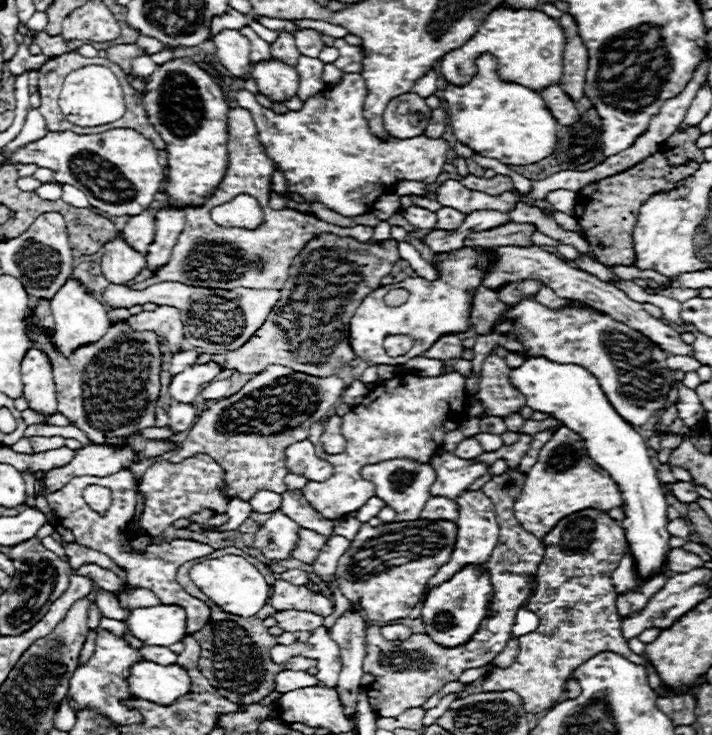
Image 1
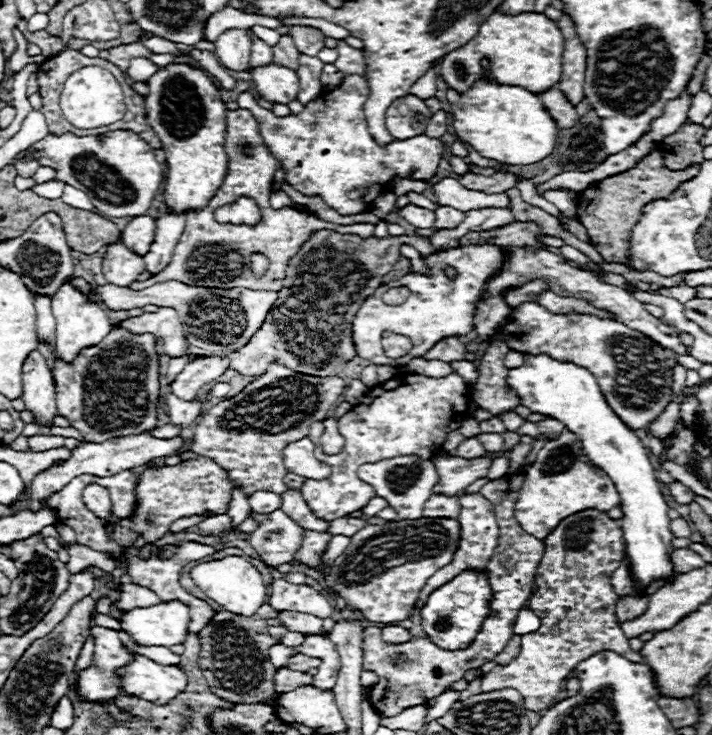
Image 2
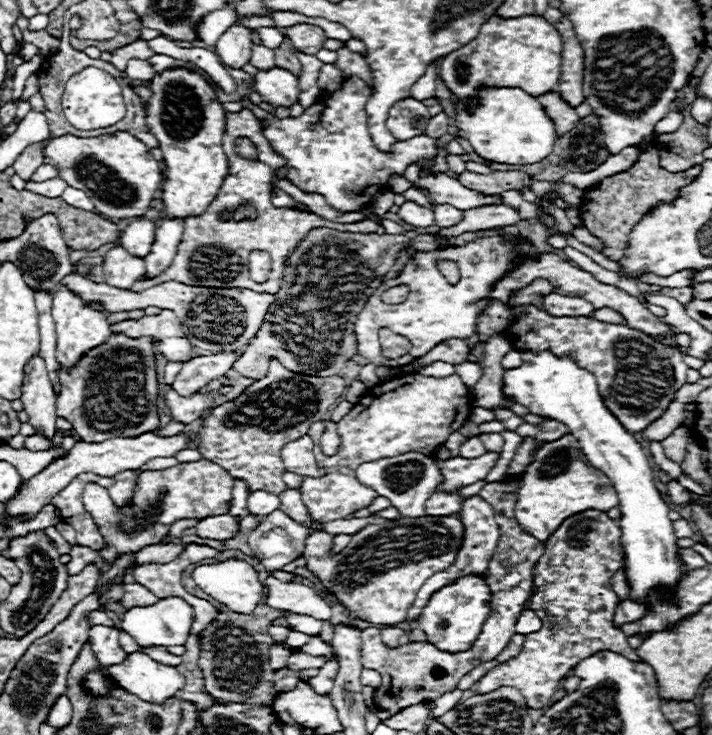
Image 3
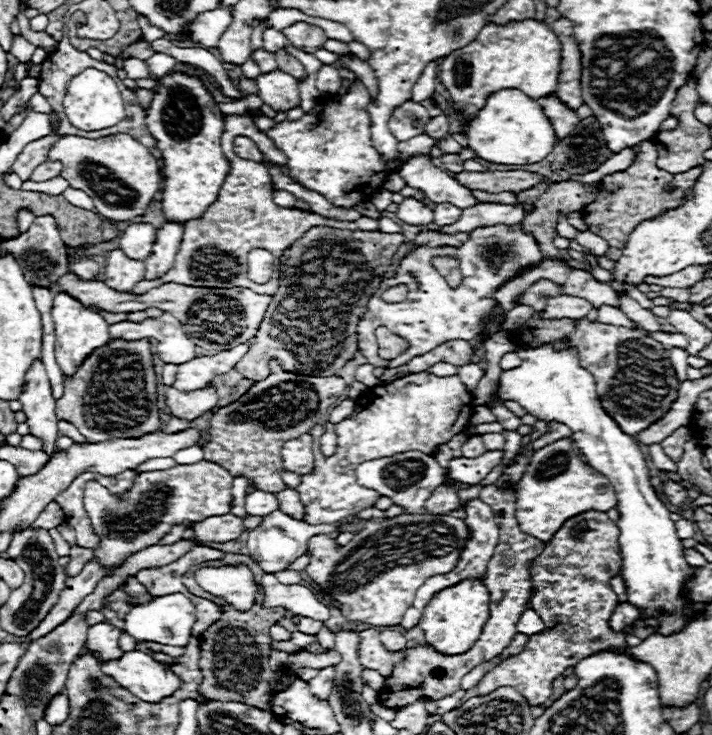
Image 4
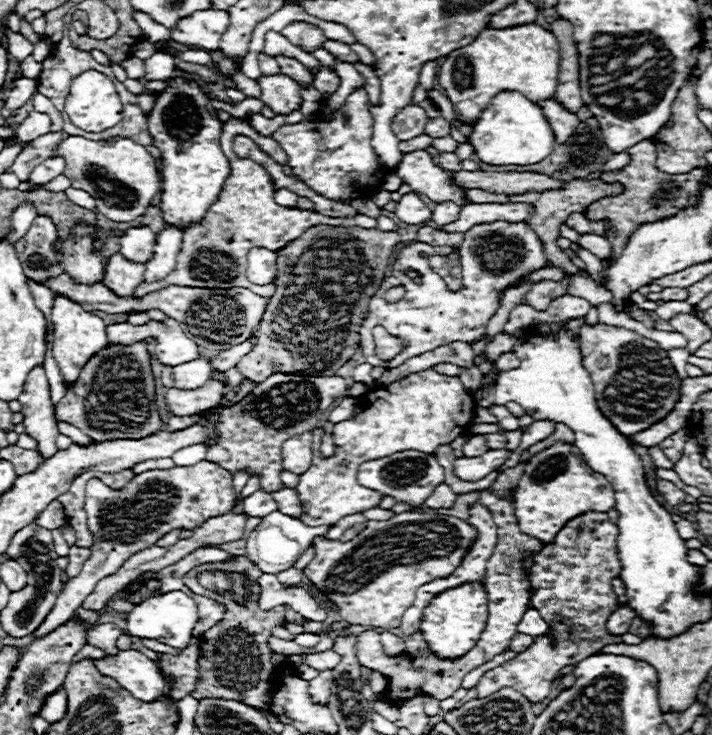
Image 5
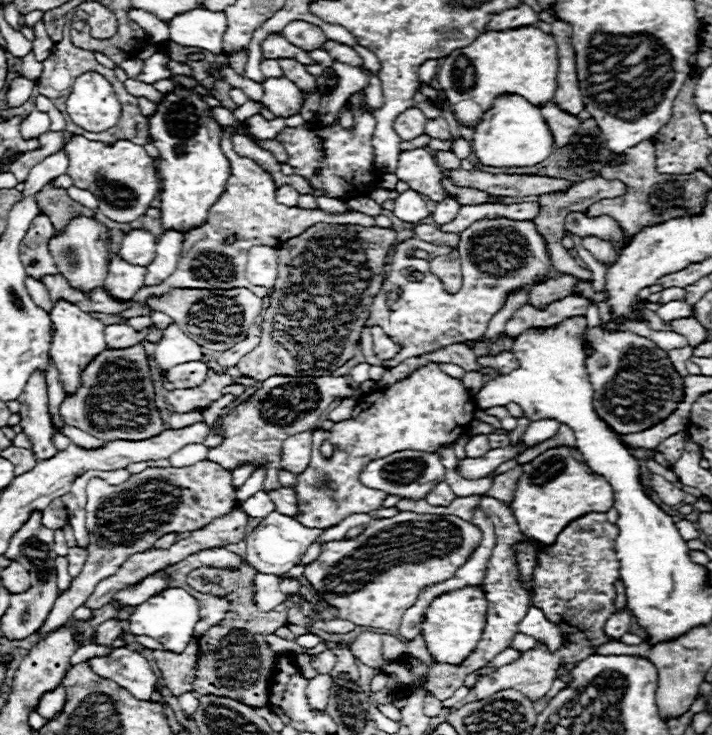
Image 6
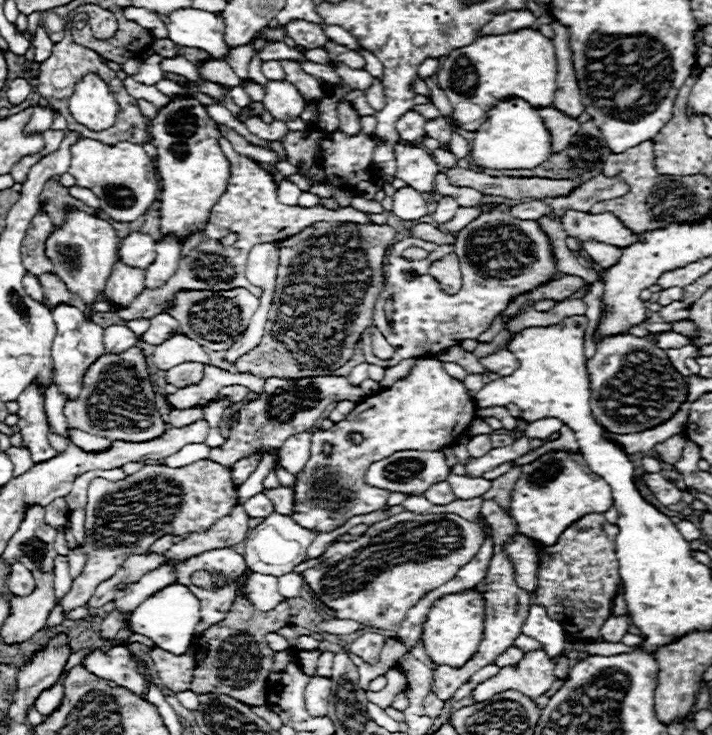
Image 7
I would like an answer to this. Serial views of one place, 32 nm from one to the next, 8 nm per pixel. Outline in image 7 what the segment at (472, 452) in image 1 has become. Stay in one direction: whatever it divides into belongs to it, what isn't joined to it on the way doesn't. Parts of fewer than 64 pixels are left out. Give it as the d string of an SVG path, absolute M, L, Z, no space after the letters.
M480 434L480 436L472 436L466 444L468 452L474 456L474 458L480 458L484 456L486 452L492 450L492 440L490 440L490 434Z

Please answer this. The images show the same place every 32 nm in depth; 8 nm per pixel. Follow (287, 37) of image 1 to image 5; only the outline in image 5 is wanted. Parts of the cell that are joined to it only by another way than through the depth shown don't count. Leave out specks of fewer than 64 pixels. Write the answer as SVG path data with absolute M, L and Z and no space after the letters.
M278 56L276 60L278 60L280 68L282 68L282 74L290 76L290 78L296 80L300 86L308 86L308 84L314 80L314 76L312 76L312 74L306 70L306 66L302 66L298 60L286 58L286 56Z

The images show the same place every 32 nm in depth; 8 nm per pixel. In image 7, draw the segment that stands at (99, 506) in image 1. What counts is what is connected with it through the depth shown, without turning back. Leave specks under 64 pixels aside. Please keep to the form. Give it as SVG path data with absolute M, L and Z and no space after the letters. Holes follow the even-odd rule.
M198 460L180 468L144 466L118 482L110 482L104 478L92 480L88 486L84 520L86 542L80 546L80 550L86 554L86 566L82 574L72 582L70 592L50 612L46 626L64 622L64 610L86 606L98 584L114 576L114 572L126 562L128 556L144 554L158 538L166 534L182 536L190 532L204 532L218 518L228 516L238 504L236 490L238 488L232 482L232 470L212 460ZM110 542L134 546L102 546Z

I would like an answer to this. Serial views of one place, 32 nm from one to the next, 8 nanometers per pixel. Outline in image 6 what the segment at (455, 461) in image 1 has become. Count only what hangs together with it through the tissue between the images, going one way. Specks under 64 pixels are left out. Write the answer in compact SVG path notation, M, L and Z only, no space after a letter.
M520 440L516 446L506 446L506 448L494 448L490 452L486 452L480 458L466 458L460 460L460 476L476 480L476 478L484 478L486 474L490 474L492 470L496 470L500 464L504 464L506 460L512 460L514 456L522 454L528 446L524 446L524 442Z

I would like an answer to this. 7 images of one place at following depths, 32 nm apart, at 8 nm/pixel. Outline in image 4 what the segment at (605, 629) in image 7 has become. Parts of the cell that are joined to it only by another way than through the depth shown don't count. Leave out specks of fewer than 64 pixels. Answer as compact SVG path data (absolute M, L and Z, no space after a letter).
M624 602L624 604L618 604L618 608L614 610L612 618L610 618L610 628L614 632L624 632L626 626L630 626L634 620L640 618L640 610L634 608L632 604Z

